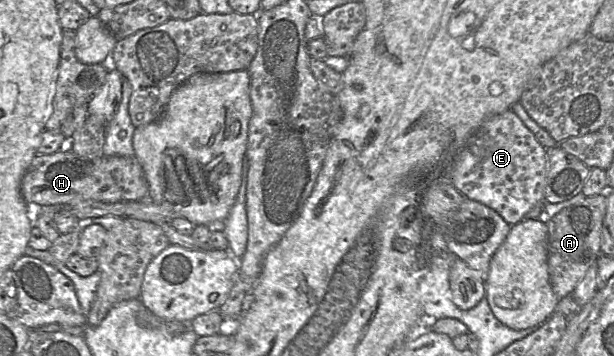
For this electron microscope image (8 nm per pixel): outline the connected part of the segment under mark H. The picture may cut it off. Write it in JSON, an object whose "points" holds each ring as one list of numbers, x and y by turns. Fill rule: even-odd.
{"points":[[71,149,53,154,37,154,21,181,21,195,32,207,77,204,82,201,115,203,148,197,149,187,138,160,123,156,83,158]]}

